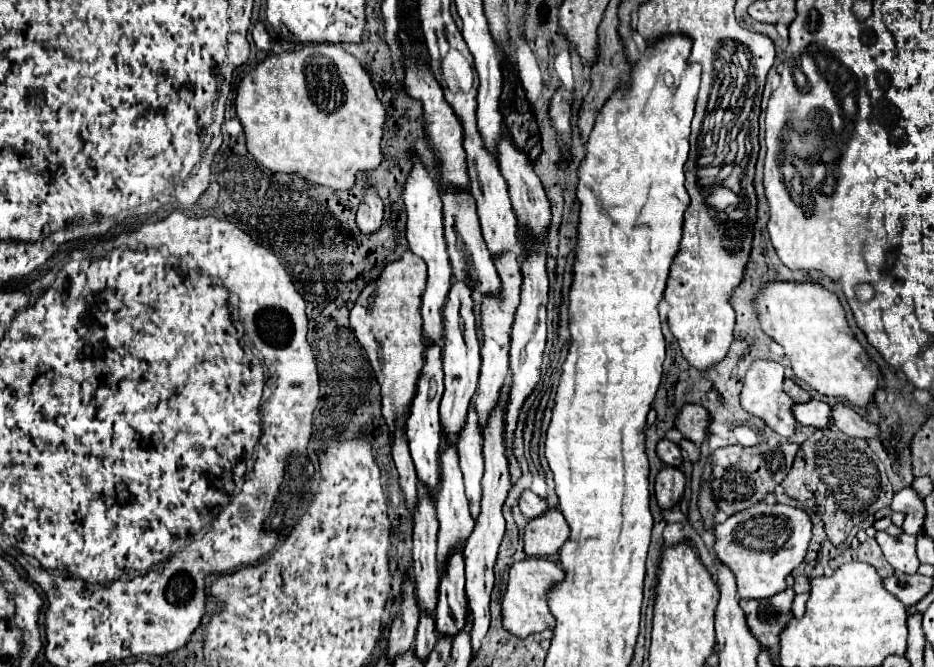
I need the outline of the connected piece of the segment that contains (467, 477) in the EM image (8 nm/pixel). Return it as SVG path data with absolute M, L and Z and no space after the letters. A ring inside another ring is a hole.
M471 404L471 410L467 412L467 426L463 430L463 434L459 436L459 446L457 446L457 454L459 454L459 466L463 472L463 480L465 480L465 494L471 506L471 516L477 520L479 518L479 510L481 510L481 478L483 478L483 454L481 454L481 434L479 434L479 426L475 426L475 410Z

